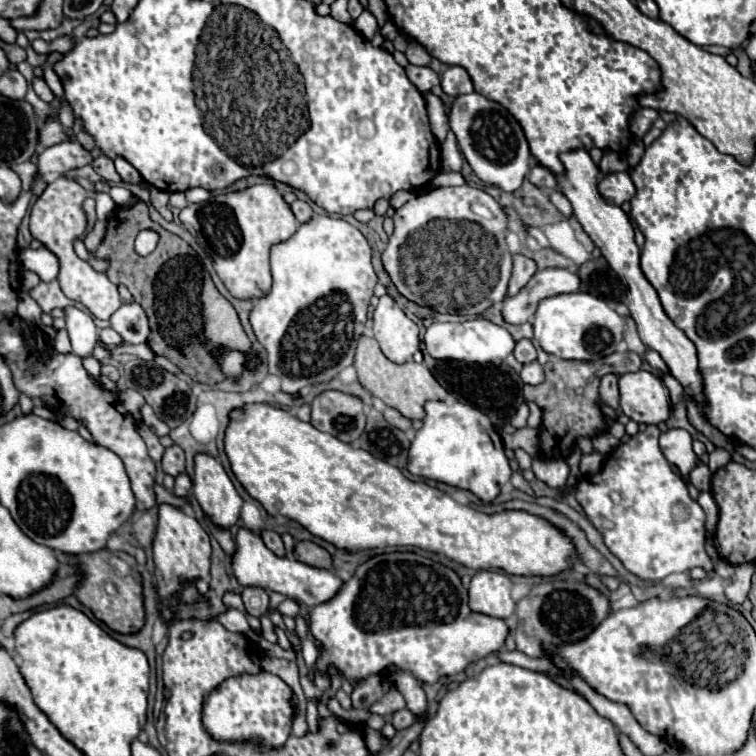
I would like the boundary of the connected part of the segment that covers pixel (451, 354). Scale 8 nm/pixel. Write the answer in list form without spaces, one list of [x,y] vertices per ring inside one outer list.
[[[482,315],[463,322],[435,322],[425,331],[425,351],[439,361],[465,361],[465,363],[498,364],[515,347],[507,329],[485,321]]]

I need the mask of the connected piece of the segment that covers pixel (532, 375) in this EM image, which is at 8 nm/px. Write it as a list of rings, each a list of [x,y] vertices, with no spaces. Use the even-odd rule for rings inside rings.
[[[531,361],[529,365],[523,365],[523,369],[521,369],[521,379],[523,379],[523,383],[539,385],[539,383],[545,379],[541,363],[539,363],[539,361]]]

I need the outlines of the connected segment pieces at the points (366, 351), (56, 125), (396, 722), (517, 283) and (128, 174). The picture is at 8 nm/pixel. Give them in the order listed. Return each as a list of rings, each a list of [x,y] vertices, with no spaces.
[[[361,337],[357,341],[357,353],[355,353],[355,369],[357,369],[357,377],[359,383],[371,391],[375,397],[379,397],[381,401],[385,401],[389,407],[397,409],[401,415],[409,417],[409,419],[423,419],[425,417],[425,401],[429,399],[437,399],[437,401],[445,401],[447,399],[447,389],[443,389],[437,379],[433,377],[433,373],[425,367],[419,365],[415,361],[407,361],[403,365],[397,365],[393,361],[389,361],[381,349],[379,343],[371,337]]]
[[[49,117],[49,119],[41,125],[41,129],[39,129],[39,145],[41,145],[41,147],[53,147],[53,145],[57,145],[57,143],[61,143],[61,141],[65,141],[65,139],[67,139],[65,127],[63,127],[61,121],[55,119],[55,117]]]
[[[399,709],[399,711],[393,713],[393,717],[391,717],[391,723],[393,723],[393,727],[395,727],[397,731],[411,727],[413,721],[415,721],[415,715],[413,715],[409,709]]]
[[[521,253],[513,255],[513,277],[509,281],[509,291],[507,295],[515,295],[519,293],[521,287],[527,285],[527,281],[533,277],[533,273],[537,271],[537,263]]]
[[[115,157],[115,169],[117,169],[117,173],[121,175],[121,179],[127,183],[127,185],[137,185],[139,181],[141,181],[141,175],[139,175],[139,171],[129,163],[129,161],[125,161],[123,157]]]

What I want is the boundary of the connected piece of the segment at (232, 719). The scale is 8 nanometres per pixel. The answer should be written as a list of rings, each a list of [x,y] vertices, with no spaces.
[[[271,673],[259,675],[239,675],[221,683],[217,691],[213,691],[203,709],[203,723],[207,731],[219,741],[261,741],[261,747],[281,747],[293,723],[293,705],[289,703],[291,689]]]

